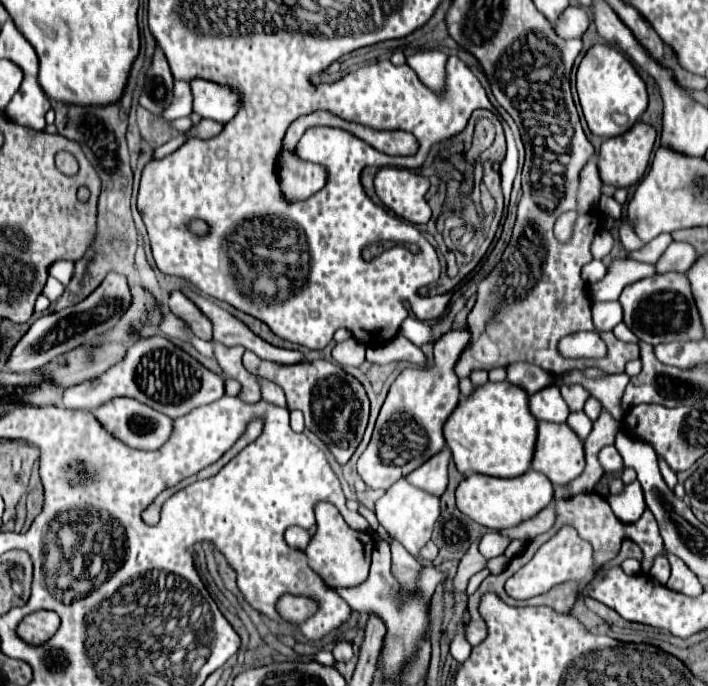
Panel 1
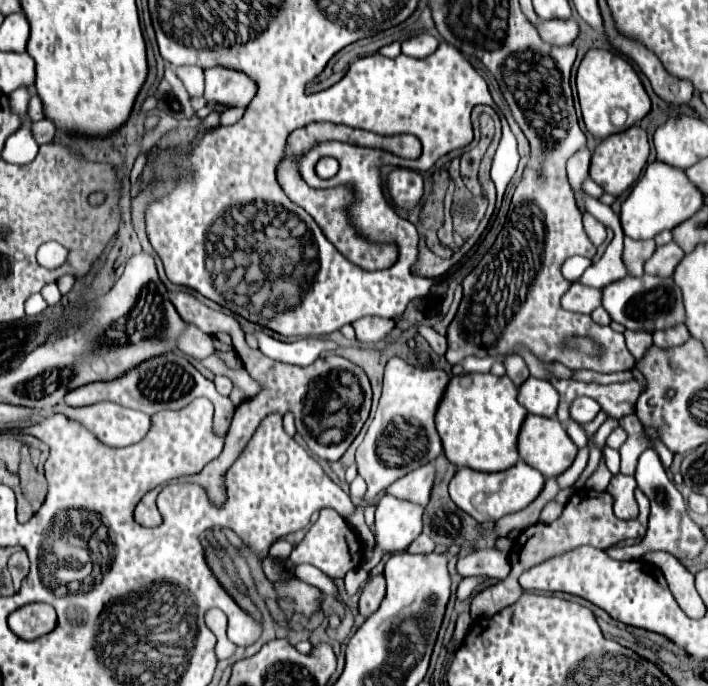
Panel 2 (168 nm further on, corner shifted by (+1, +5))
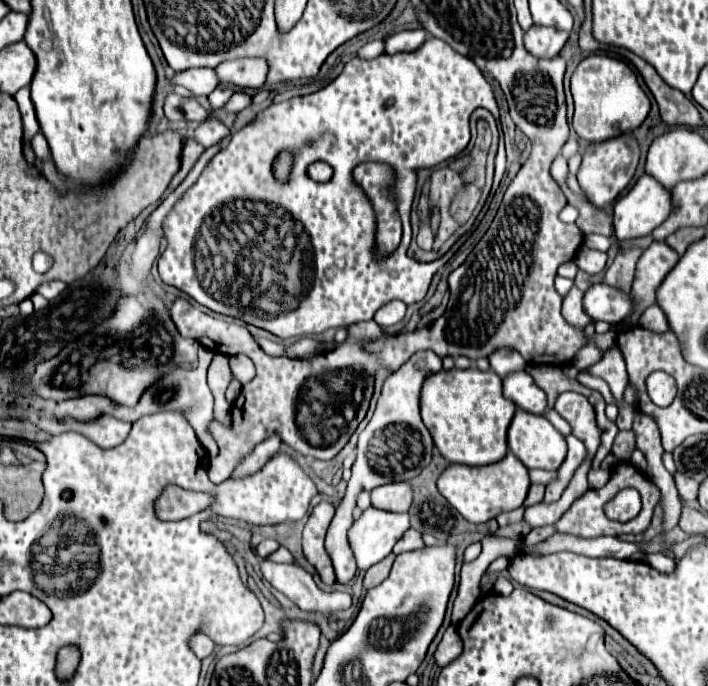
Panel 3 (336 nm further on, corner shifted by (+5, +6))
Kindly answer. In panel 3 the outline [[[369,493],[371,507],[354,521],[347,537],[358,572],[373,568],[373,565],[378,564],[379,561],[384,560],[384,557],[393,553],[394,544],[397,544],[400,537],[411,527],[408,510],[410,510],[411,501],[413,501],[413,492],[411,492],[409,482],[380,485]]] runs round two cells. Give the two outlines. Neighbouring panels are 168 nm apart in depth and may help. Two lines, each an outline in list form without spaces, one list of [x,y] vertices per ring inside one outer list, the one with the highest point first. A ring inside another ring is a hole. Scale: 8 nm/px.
[[[397,482],[380,485],[370,492],[371,507],[393,513],[406,513],[413,501],[413,492],[409,482]]]
[[[366,509],[350,526],[347,537],[358,572],[373,568],[393,553],[394,544],[410,527],[408,512]]]

